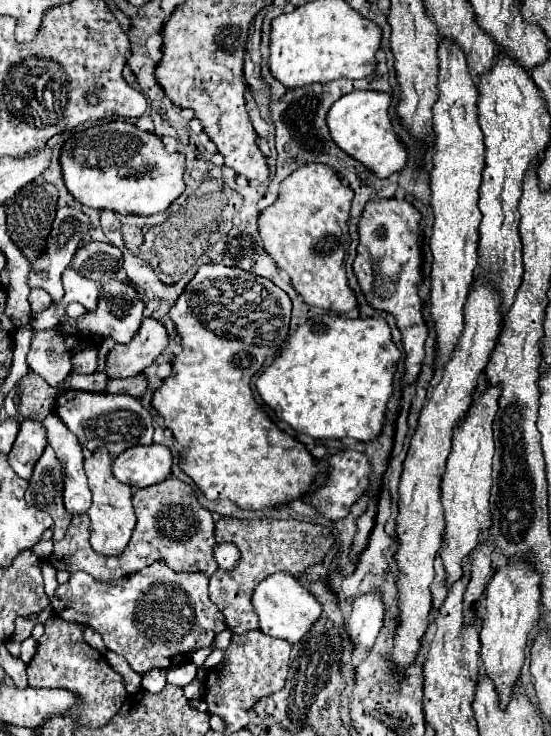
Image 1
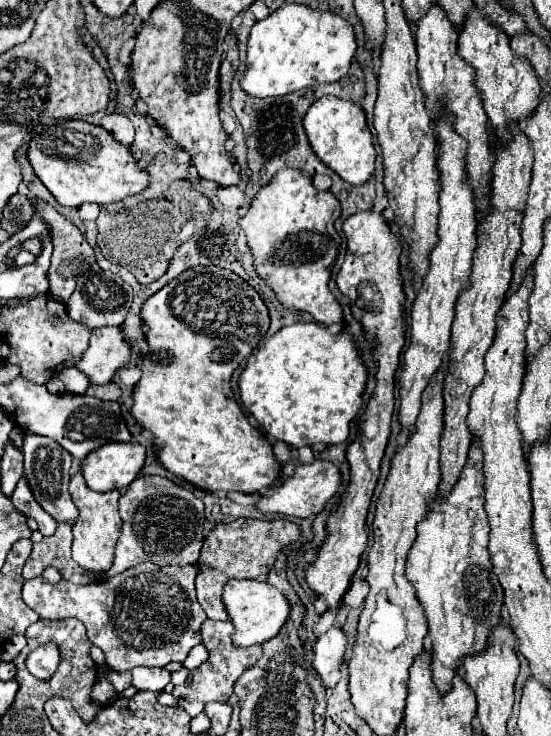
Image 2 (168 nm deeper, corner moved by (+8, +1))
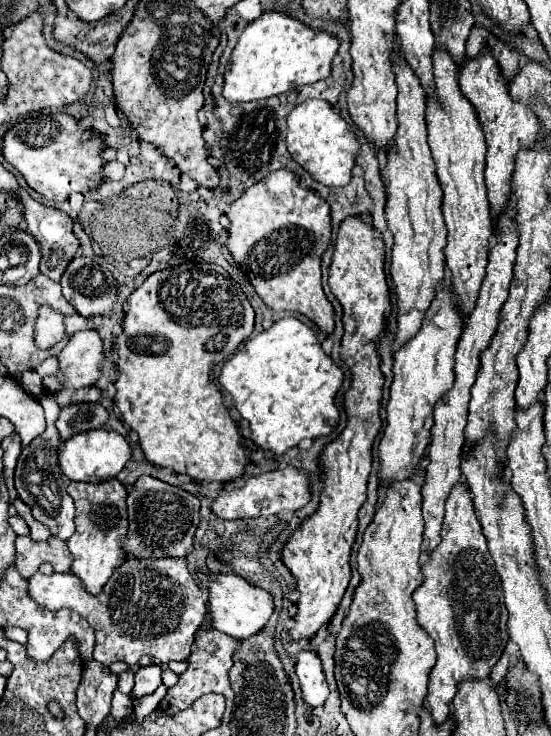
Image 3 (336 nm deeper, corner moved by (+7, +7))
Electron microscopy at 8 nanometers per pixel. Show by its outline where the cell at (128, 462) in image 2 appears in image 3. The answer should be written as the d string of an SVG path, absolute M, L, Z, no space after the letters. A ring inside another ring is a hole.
M107 428L79 432L63 440L57 450L59 450L59 468L63 476L77 482L103 482L115 478L123 470L123 466L131 460L131 448L127 440L115 430L107 430Z

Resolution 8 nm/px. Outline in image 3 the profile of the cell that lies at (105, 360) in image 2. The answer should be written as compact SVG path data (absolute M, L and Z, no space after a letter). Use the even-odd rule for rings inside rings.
M85 330L71 336L67 346L57 354L59 372L43 378L45 392L91 386L103 368L103 340L97 330Z

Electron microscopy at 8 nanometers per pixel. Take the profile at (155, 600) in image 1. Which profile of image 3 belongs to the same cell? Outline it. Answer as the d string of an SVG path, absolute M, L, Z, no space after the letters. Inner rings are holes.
M131 558L113 572L113 576L109 578L109 582L105 584L99 596L91 596L89 592L83 592L83 584L79 584L79 580L75 580L75 576L71 576L69 572L51 574L51 576L37 572L29 578L29 592L47 610L69 608L83 616L95 628L97 644L95 644L93 658L103 666L111 666L115 660L133 666L139 662L141 656L149 656L159 664L183 662L189 658L195 632L207 614L207 602L203 598L203 590L199 588L197 580L189 572L185 558L159 558L159 560Z

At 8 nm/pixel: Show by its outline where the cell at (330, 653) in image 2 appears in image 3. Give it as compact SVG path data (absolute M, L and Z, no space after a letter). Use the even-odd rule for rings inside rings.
M305 650L297 656L295 674L299 678L299 686L303 692L303 702L307 708L317 708L327 700L329 688L325 682L325 674L319 664L319 656Z

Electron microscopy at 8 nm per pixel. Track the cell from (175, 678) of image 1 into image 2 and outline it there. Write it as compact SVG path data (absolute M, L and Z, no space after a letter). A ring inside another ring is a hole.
M134 668L132 670L132 686L138 690L164 690L170 684L170 670L150 670L150 668Z

